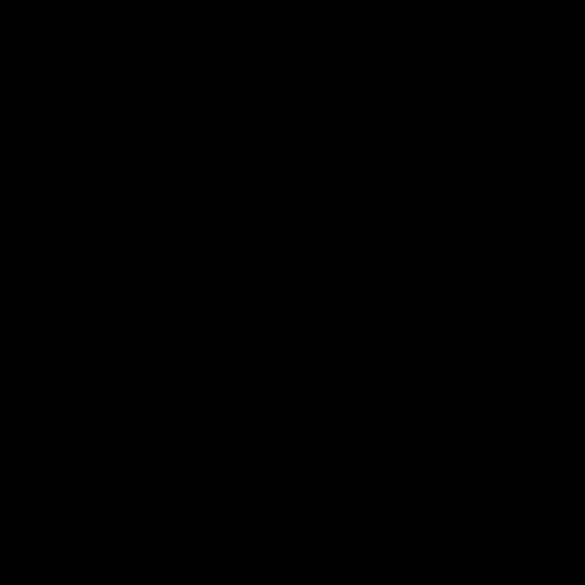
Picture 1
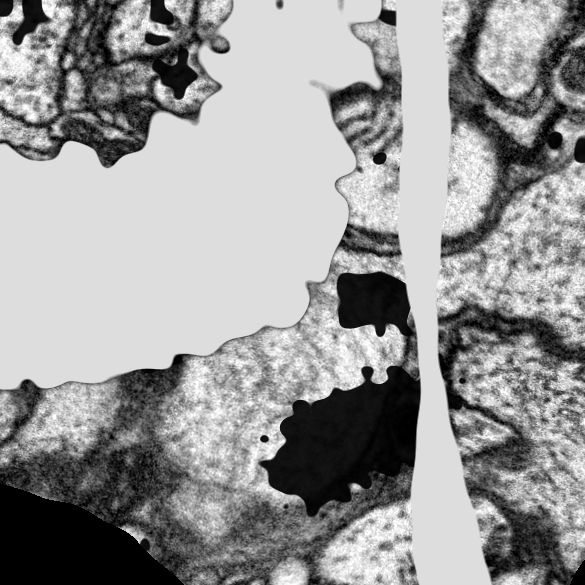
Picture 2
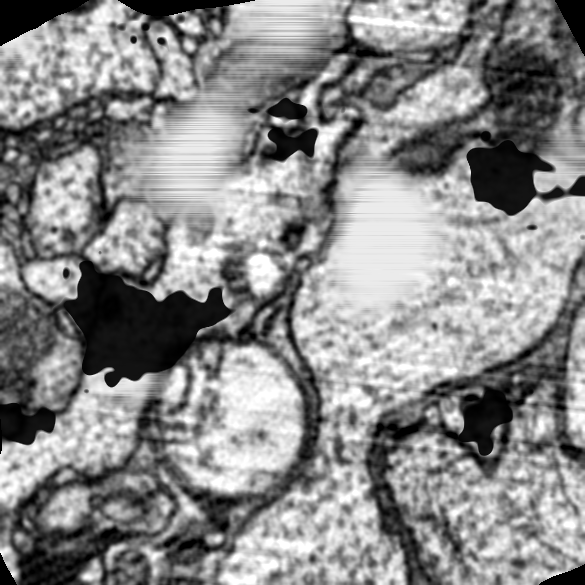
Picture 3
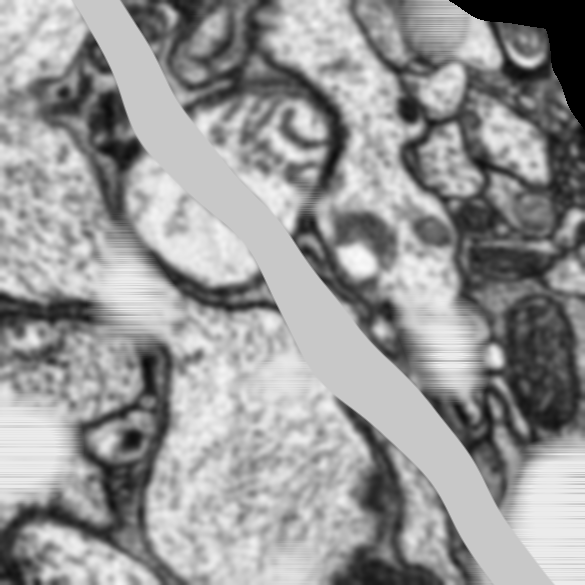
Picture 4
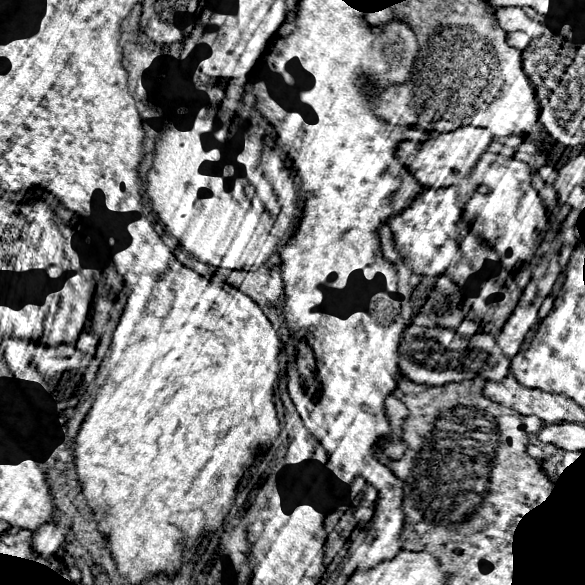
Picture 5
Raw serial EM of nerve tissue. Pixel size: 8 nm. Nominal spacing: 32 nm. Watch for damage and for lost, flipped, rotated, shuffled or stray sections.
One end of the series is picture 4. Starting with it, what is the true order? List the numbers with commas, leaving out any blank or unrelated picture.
4, 3, 5, 2

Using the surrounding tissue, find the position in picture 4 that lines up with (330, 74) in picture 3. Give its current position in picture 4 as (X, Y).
(514, 416)

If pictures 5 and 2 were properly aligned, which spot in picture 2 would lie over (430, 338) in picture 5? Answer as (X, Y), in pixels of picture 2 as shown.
(128, 143)

